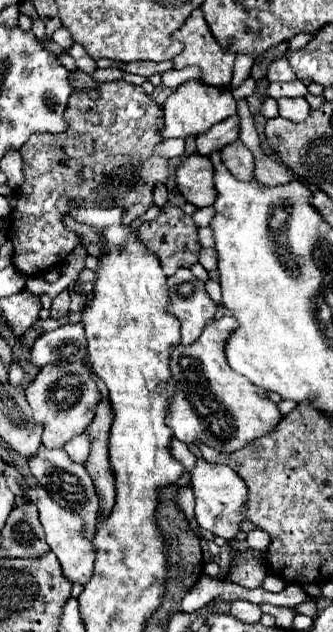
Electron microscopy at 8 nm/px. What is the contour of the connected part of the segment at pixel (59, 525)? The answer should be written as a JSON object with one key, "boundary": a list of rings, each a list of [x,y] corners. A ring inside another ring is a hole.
{"boundary":[[[22,480],[22,482],[18,482],[18,484],[20,484],[24,496],[26,496],[32,504],[36,504],[36,508],[38,508],[38,512],[40,512],[40,522],[42,522],[44,532],[46,532],[46,542],[48,542],[50,550],[58,556],[58,560],[60,560],[60,564],[62,564],[64,576],[66,576],[68,580],[72,580],[72,582],[82,582],[82,584],[86,584],[86,582],[90,580],[90,576],[92,576],[92,570],[94,570],[96,550],[94,550],[92,540],[88,540],[88,538],[84,536],[84,530],[82,530],[82,528],[84,528],[84,520],[82,520],[78,514],[66,512],[64,508],[60,508],[60,506],[50,498],[50,494],[48,494],[48,490],[46,490],[44,486],[40,486],[40,484],[30,486],[28,480]]]}

